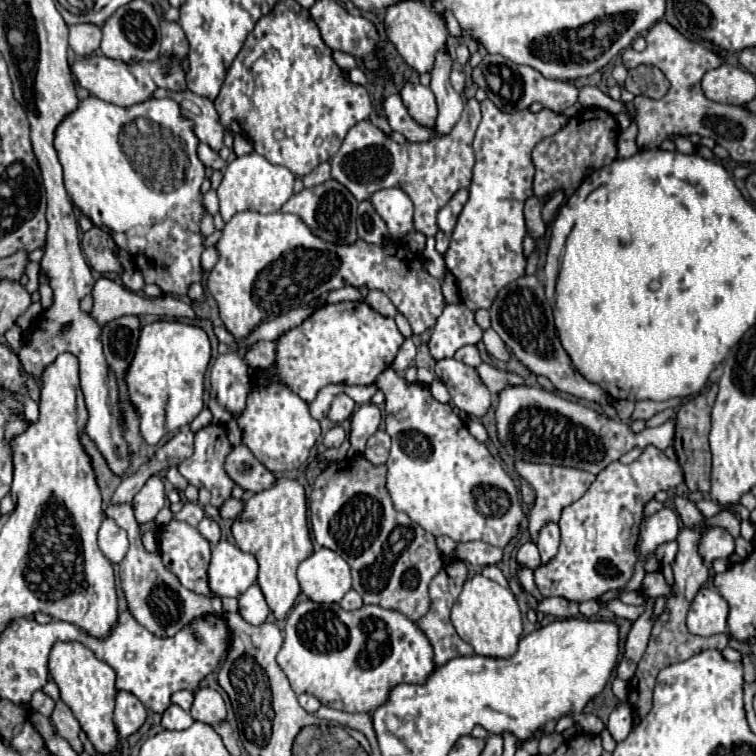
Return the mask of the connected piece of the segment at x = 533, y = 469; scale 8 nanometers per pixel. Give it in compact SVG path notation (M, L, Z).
M515 461L515 469L537 493L535 505L529 513L529 525L527 525L533 543L537 543L537 531L531 531L531 523L533 523L535 529L541 529L541 523L549 523L549 519L553 519L553 523L559 523L561 511L565 507L569 507L571 503L575 503L577 499L581 499L585 495L585 491L589 489L589 485L593 483L593 479L595 479L595 475L591 475L587 471L573 469L573 467L563 467L563 465L541 465L541 463Z

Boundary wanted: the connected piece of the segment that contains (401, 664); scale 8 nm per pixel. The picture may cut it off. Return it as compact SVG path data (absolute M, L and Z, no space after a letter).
M303 601L291 609L285 621L285 641L277 655L277 663L289 677L289 683L297 695L315 695L323 705L349 711L349 713L373 713L385 705L393 687L401 683L423 685L437 669L433 663L433 647L427 635L417 623L393 609L379 605L363 605L357 611L345 611L337 603Z

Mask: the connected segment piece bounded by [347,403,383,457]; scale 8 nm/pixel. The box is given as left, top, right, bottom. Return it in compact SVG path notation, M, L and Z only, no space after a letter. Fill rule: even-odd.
M363 403L353 419L351 419L351 449L349 449L349 457L357 457L357 455L363 455L365 451L365 441L369 435L373 435L377 429L379 429L379 423L381 423L383 415L373 415L373 409L371 409L371 403Z

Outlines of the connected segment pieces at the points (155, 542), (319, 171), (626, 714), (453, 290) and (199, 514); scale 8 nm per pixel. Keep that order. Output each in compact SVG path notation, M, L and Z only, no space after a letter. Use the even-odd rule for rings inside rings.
M149 529L149 531L143 533L143 547L147 551L151 551L151 553L159 551L159 539L157 539L157 533L153 529Z
M327 161L321 163L317 169L313 169L309 175L303 177L303 185L305 185L305 189L309 189L309 187L317 187L317 185L329 181L329 179L331 179L331 173L329 173L329 171L331 171L329 163L327 163Z
M623 703L621 709L615 709L611 715L609 715L609 721L607 721L607 729L609 733L615 737L615 739L625 739L629 735L633 727L633 717L631 717L631 709L627 707L627 703Z
M447 273L447 277L443 279L443 295L447 303L459 303L459 293L457 293L457 283L455 277L451 273Z
M187 501L185 507L175 515L177 521L185 521L185 523L189 523L189 525L193 525L193 527L197 527L197 523L199 523L203 517L205 517L203 507L197 505L197 503L191 503L191 501Z

